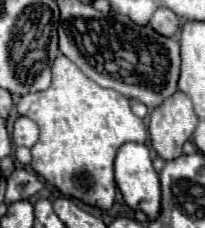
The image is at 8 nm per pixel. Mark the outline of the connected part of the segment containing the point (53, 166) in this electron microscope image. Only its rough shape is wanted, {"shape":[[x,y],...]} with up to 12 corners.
{"shape":[[60,53],[16,109],[40,127],[32,169],[98,209],[114,157],[148,129]]}

